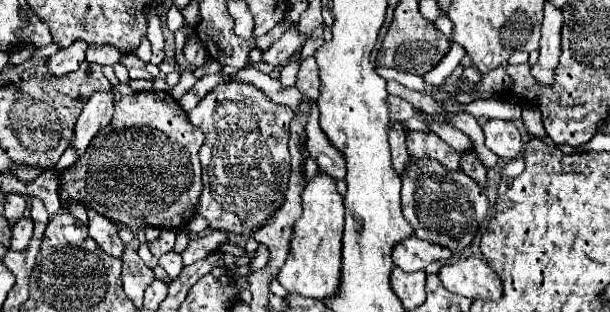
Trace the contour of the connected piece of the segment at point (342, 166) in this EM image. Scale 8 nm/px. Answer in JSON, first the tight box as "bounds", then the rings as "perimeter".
{"bounds":[306,110,346,180],"perimeter":[[[310,110],[310,118],[306,118],[306,148],[312,158],[316,158],[322,172],[336,180],[344,180],[346,176],[346,162],[342,158],[342,152],[334,148],[334,144],[322,134],[322,128],[318,124],[318,110]]]}

